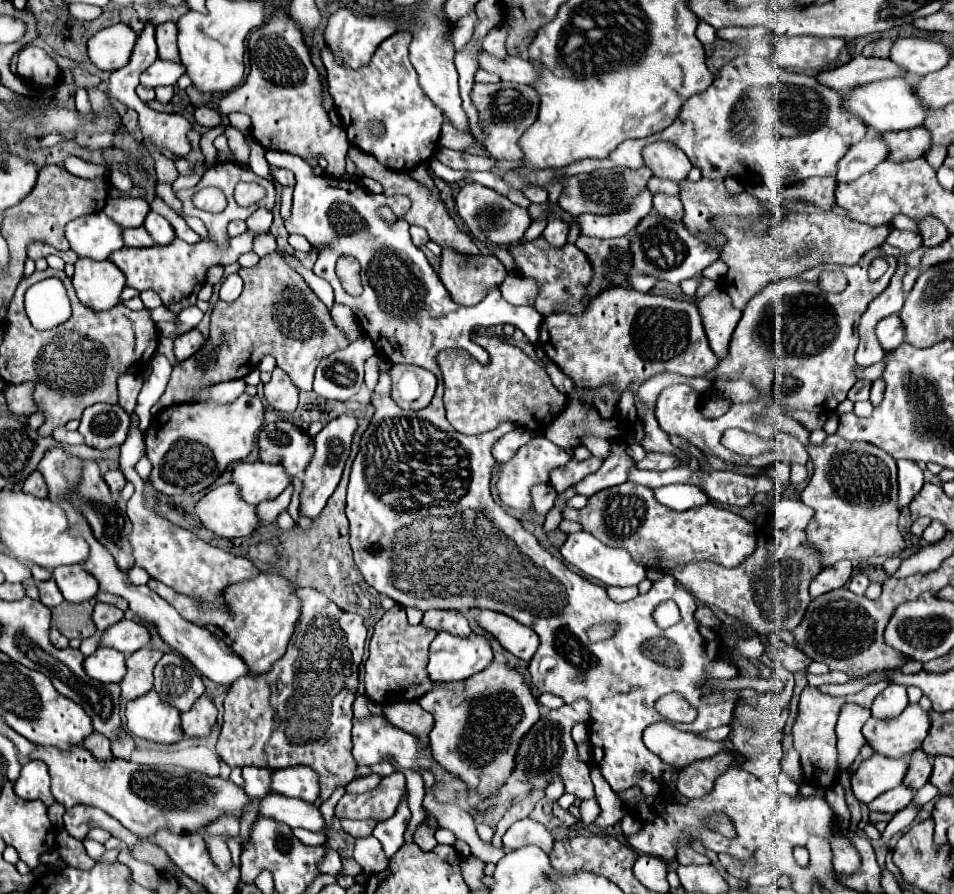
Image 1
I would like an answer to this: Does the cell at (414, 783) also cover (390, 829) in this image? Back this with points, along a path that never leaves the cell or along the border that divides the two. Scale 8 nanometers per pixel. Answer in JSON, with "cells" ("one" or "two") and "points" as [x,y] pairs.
{"cells":"two","points":[[405,843],[404,833],[407,826],[409,826],[409,820],[411,820],[412,816],[406,792]]}

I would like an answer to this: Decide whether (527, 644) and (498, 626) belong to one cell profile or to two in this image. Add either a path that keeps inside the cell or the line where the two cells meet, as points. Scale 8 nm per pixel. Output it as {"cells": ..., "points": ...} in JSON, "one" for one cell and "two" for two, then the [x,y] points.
{"cells":"one","points":[[513,635]]}

